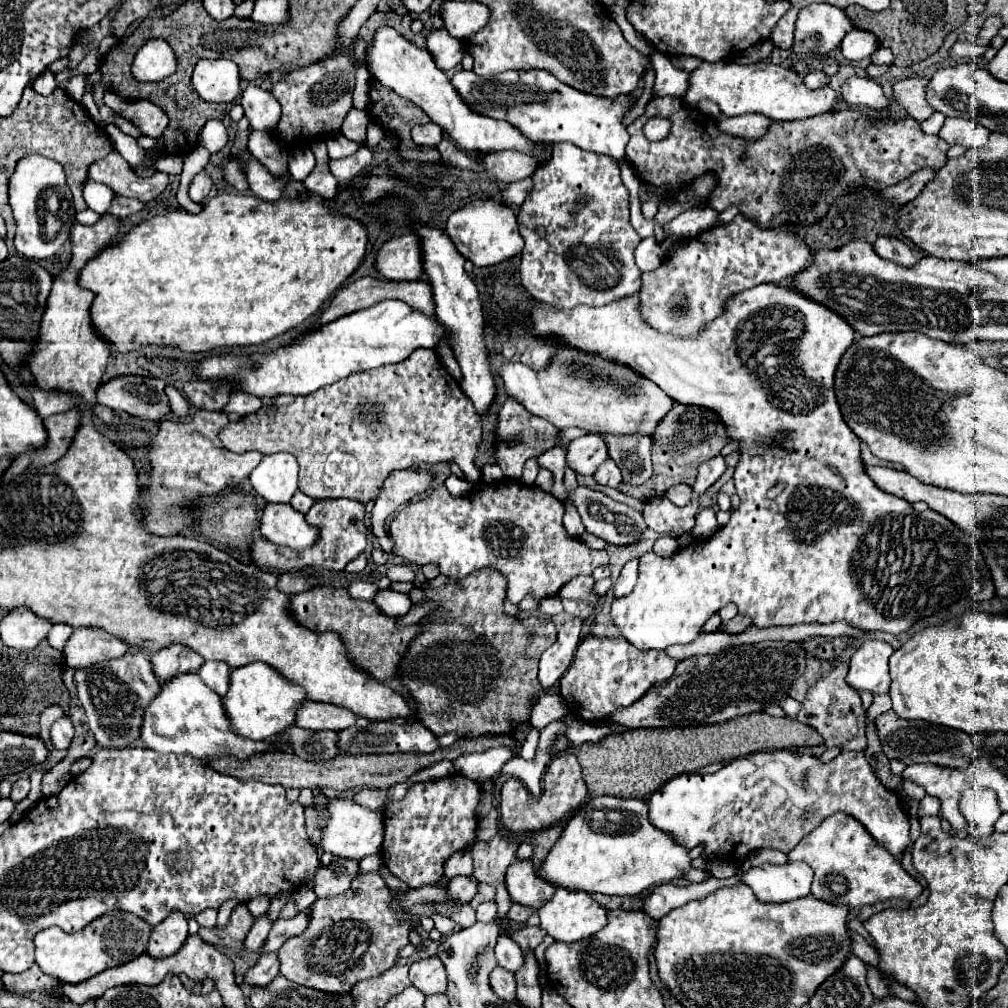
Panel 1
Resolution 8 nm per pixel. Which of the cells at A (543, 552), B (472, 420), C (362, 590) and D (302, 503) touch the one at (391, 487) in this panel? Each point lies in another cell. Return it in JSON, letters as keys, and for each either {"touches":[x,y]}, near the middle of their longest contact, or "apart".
{"A":{"touches":[409,501]},"B":{"touches":[393,471]},"C":"apart","D":"apart"}

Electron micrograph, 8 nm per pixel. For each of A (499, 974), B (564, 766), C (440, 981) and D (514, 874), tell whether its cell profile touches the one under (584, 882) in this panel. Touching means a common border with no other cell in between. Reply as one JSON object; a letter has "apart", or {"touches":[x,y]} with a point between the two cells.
{"A":"apart","B":{"touches":[575,812]},"C":"apart","D":{"touches":[545,879]}}

